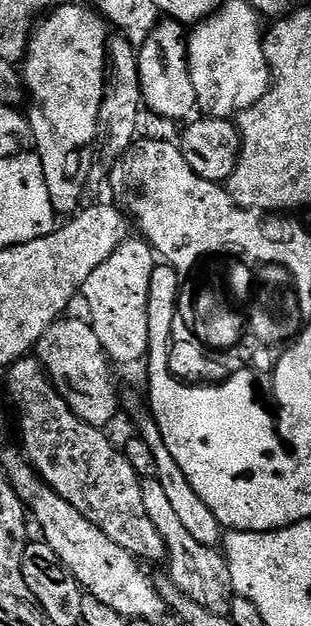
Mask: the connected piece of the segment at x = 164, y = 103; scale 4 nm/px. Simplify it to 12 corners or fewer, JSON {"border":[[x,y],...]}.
{"border":[[184,25],[139,48],[143,103],[163,120],[197,108]]}

